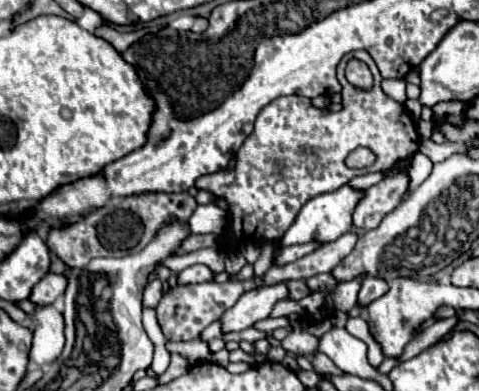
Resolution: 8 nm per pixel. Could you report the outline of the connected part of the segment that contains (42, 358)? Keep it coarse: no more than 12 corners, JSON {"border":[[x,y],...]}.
{"border":[[37,311],[31,361],[45,365],[63,349],[63,315]]}

